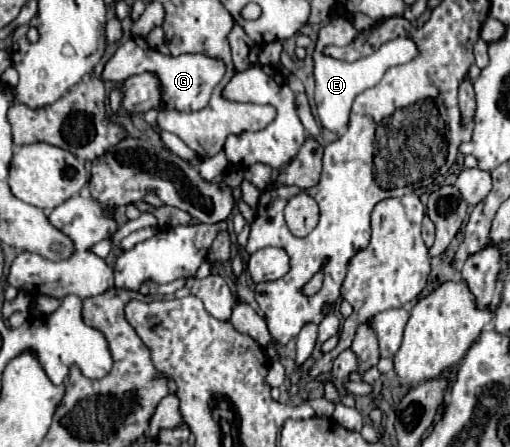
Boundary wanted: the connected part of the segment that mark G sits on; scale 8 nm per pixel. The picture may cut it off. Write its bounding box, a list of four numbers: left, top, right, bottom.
[101,37,225,111]

